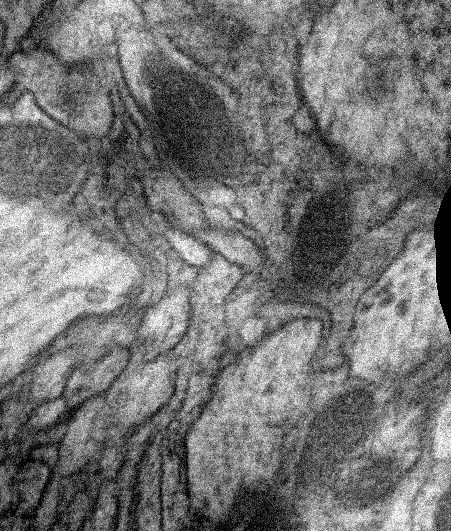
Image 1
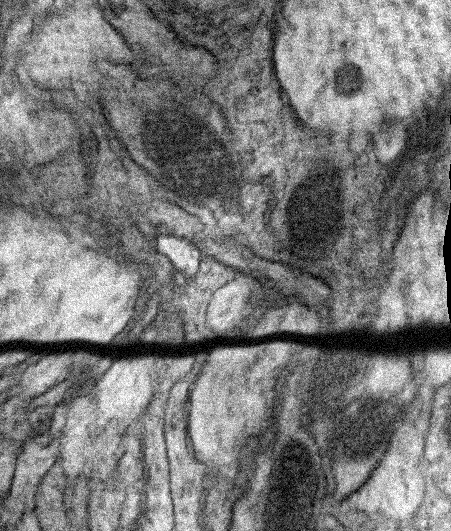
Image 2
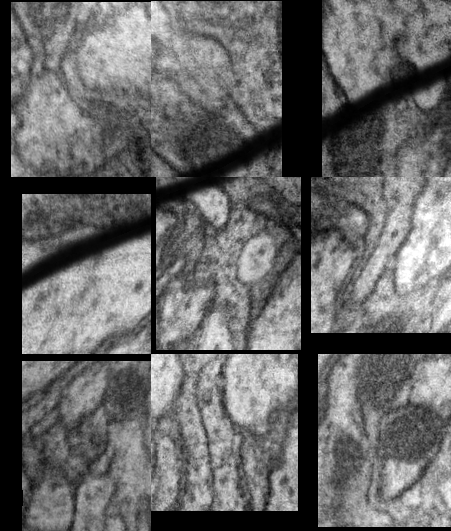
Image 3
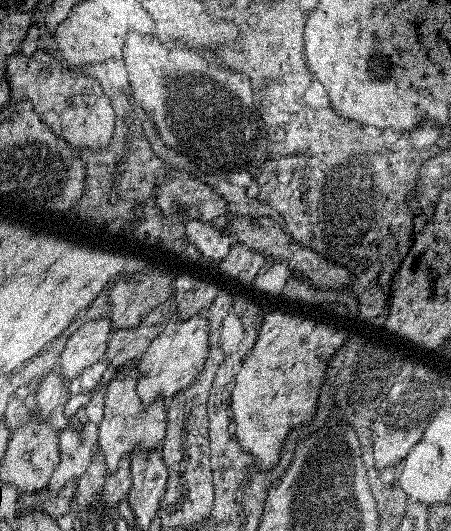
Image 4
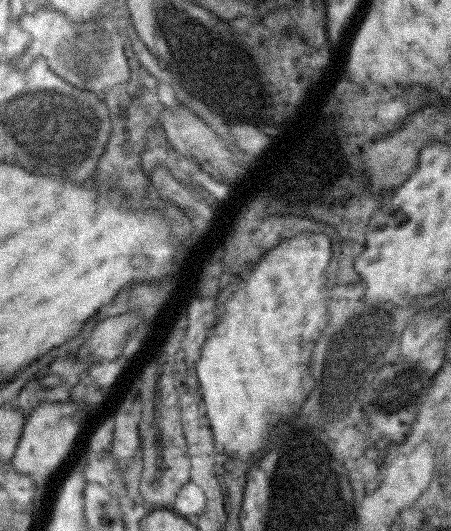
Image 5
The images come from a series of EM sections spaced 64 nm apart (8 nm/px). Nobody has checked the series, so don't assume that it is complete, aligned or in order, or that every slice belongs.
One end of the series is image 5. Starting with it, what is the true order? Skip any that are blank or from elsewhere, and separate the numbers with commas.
5, 1, 4, 2, 3

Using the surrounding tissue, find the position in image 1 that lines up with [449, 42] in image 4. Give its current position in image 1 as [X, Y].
[444, 70]

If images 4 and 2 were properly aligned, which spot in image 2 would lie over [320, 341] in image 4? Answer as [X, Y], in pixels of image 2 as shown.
[273, 363]

